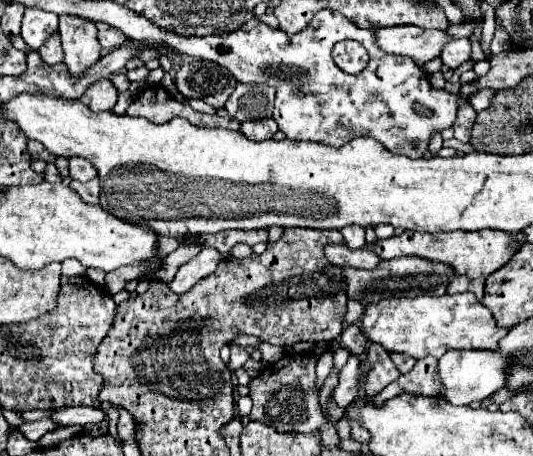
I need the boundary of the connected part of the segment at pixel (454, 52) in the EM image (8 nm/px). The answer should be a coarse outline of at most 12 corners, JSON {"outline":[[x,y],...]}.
{"outline":[[452,39],[440,55],[452,71],[470,61],[470,41]]}

